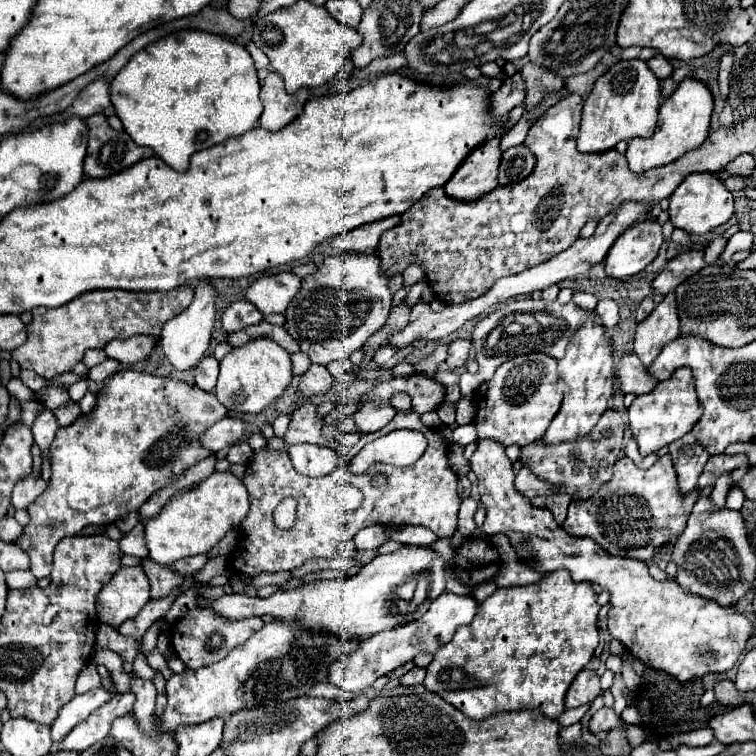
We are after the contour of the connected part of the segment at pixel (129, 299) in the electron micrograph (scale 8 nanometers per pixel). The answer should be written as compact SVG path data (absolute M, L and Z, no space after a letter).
M188 285L174 287L168 291L122 291L122 289L106 289L106 291L88 291L86 295L80 295L78 299L72 299L66 303L66 307L58 309L46 309L46 307L36 307L32 311L34 321L28 325L28 339L22 347L12 351L12 357L20 363L22 369L32 369L42 377L54 377L66 371L72 371L76 363L82 361L86 349L102 349L108 341L112 339L128 339L132 335L154 335L160 337L160 331L168 319L174 315L182 313L194 297L194 289Z

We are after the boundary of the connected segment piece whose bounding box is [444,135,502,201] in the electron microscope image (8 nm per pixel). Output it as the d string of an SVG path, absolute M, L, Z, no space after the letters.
M500 137L488 139L482 147L476 147L454 171L450 181L444 185L448 197L458 201L478 201L486 193L498 187L498 165L500 165Z

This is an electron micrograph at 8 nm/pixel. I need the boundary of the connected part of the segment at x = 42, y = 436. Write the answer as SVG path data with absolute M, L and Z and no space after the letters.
M42 411L42 413L38 415L38 419L34 421L34 427L32 427L34 441L36 441L36 445L40 447L42 455L44 455L48 461L52 461L52 459L50 459L50 443L52 443L52 439L54 439L58 427L60 427L60 425L58 425L58 421L56 421L56 417L54 417L52 411Z

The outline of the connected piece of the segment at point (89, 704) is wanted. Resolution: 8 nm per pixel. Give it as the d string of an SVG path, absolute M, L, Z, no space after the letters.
M100 683L98 687L94 687L94 691L76 695L72 701L68 701L58 711L58 717L56 717L54 725L52 725L52 739L60 741L62 737L66 737L72 731L72 727L86 721L90 717L90 713L96 711L98 707L102 707L104 703L108 703L114 693L116 693L114 689L110 691Z

